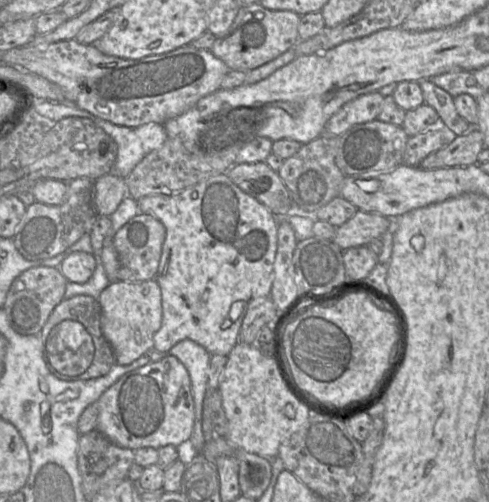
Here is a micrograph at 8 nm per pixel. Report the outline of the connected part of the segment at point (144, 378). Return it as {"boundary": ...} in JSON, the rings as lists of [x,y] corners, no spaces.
{"boundary":[[[172,355],[165,356],[157,362],[149,362],[121,376],[100,396],[97,407],[96,429],[114,444],[133,451],[144,447],[159,449],[169,444],[178,446],[190,440],[193,432],[195,412],[189,373]]]}

